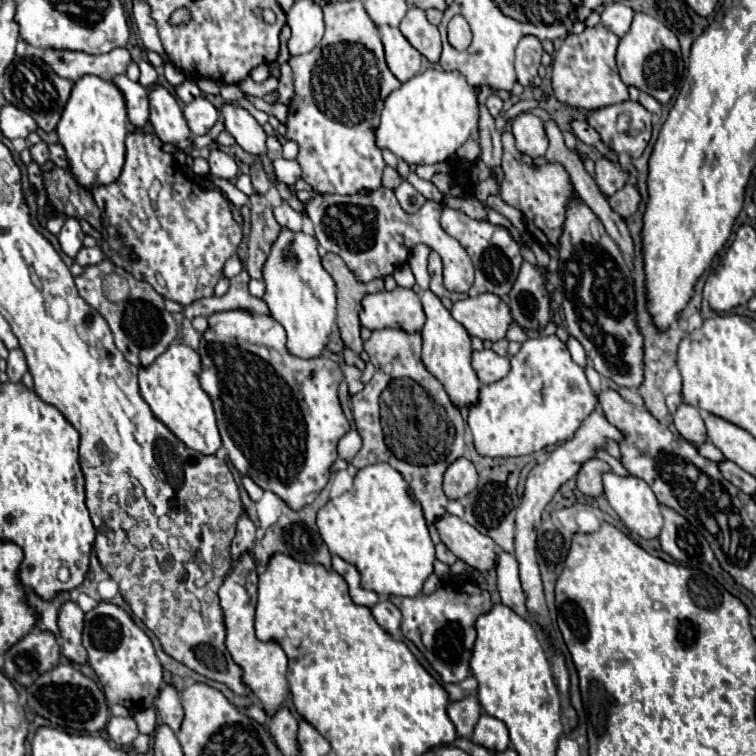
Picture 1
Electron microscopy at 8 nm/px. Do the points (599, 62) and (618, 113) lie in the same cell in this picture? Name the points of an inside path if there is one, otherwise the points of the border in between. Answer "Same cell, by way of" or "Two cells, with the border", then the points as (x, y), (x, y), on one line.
Two cells, with the border (587, 113), (596, 110), (596, 108), (602, 108), (602, 106), (619, 104), (629, 99)

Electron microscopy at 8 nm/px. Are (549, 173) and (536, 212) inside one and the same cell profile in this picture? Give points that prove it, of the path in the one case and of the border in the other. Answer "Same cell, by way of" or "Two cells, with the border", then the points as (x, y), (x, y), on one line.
Same cell, by way of (541, 211)

